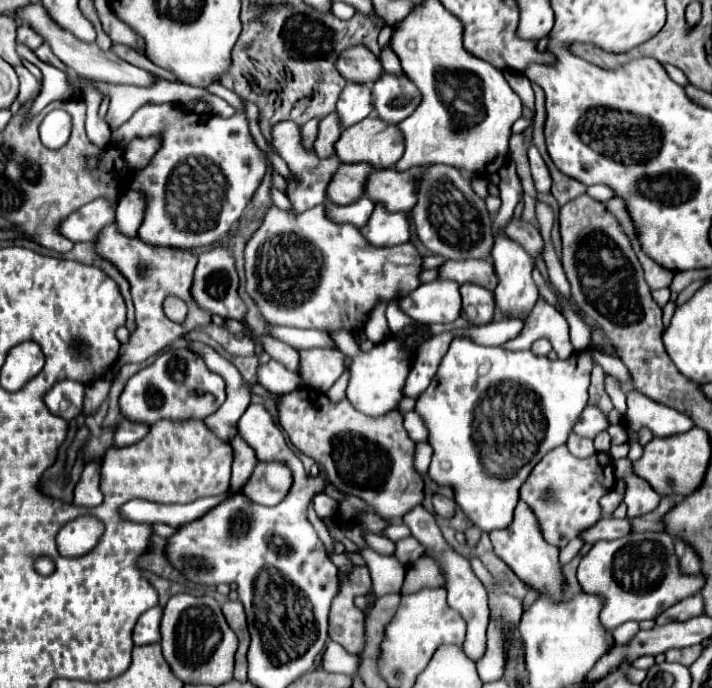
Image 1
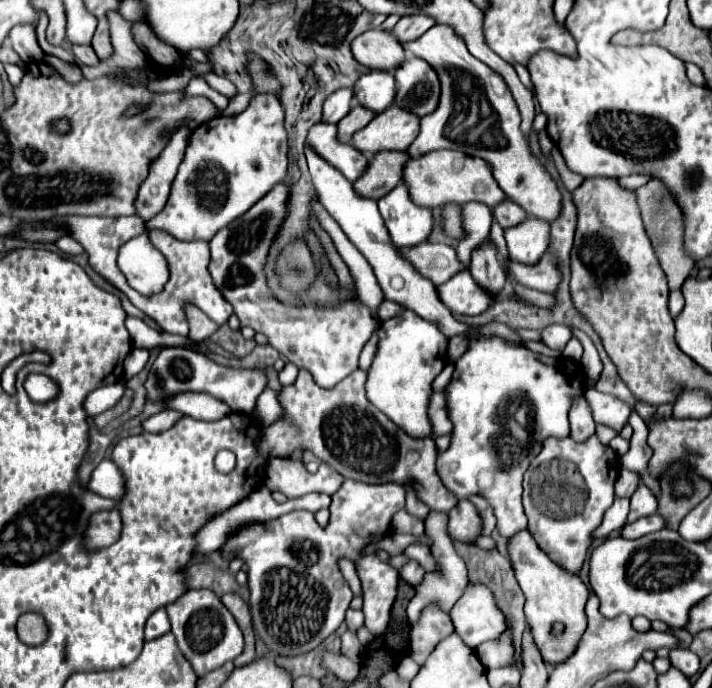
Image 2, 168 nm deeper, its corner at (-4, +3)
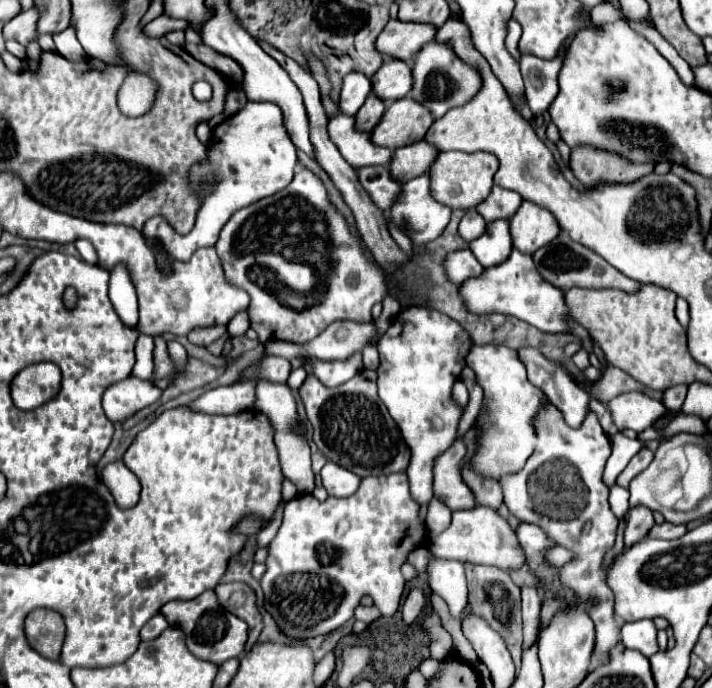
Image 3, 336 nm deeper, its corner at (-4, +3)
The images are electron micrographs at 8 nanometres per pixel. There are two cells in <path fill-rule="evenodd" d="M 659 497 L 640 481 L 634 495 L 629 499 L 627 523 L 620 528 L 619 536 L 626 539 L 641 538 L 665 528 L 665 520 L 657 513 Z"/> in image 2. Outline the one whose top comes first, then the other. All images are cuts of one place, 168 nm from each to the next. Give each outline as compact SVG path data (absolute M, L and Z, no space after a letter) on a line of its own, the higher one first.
M640 481L634 495L629 499L629 513L627 523L634 522L639 518L657 513L659 497Z
M658 513L639 518L631 523L626 523L620 528L619 536L626 539L641 538L645 534L651 534L665 528L665 520Z

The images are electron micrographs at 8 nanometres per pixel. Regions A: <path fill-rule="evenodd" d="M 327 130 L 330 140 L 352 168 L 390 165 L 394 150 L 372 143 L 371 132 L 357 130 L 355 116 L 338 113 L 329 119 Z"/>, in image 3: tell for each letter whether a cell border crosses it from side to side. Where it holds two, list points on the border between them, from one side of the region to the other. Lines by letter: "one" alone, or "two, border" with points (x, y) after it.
A: one

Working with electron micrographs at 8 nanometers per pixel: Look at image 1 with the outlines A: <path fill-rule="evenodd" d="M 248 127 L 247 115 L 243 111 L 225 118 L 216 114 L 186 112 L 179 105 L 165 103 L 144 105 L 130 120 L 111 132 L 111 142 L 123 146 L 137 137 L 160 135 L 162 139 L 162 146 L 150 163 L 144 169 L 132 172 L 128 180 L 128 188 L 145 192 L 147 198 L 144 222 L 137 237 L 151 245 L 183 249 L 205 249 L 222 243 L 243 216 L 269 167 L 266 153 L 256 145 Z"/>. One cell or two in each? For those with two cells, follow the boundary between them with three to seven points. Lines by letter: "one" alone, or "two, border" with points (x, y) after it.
A: one

